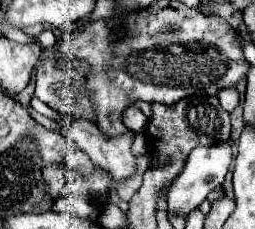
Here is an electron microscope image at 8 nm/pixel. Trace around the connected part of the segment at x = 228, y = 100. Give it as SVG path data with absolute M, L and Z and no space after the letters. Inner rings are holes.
M223 89L223 91L219 91L219 101L221 101L221 107L225 109L225 111L233 111L235 107L237 107L237 103L239 103L239 95L237 95L237 91L235 89Z

